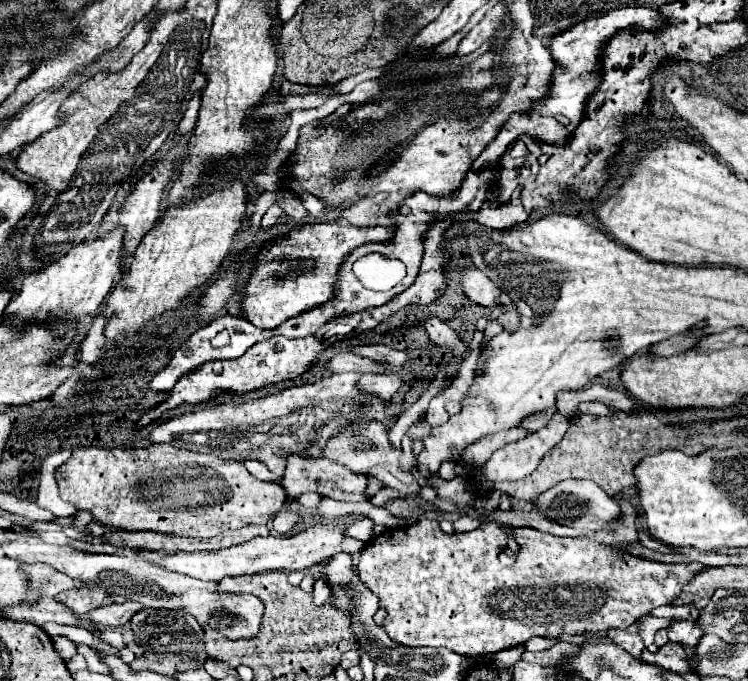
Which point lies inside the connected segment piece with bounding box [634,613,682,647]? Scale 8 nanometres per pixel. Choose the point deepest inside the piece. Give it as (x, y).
(647, 624)

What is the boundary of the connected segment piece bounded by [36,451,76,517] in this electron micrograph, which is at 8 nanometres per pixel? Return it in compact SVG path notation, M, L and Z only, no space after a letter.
M56 451L52 455L48 455L44 461L42 461L42 467L40 467L40 487L38 487L38 495L36 495L36 503L58 515L58 517L70 517L76 513L76 509L72 505L68 505L66 501L60 499L58 495L58 485L56 485L56 479L54 479L54 469L58 465L62 465L66 459L70 457L70 451Z

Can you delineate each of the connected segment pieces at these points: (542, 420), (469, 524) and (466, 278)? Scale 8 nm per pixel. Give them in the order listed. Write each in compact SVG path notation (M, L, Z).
M552 408L540 413L535 413L534 417L528 417L528 421L524 421L524 425L520 425L520 427L526 427L526 429L530 429L530 431L538 431L538 429L542 429L542 427L546 425L546 421L551 419L556 412L556 408Z
M468 515L461 516L453 523L454 531L458 533L470 532L478 528L482 524L478 519L472 518Z
M464 267L460 271L460 285L472 303L484 307L496 307L502 299L500 287L476 267Z

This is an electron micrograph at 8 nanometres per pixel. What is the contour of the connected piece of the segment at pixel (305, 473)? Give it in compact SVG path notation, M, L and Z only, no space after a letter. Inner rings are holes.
M302 453L286 455L286 477L282 479L282 485L290 499L296 499L298 495L306 491L314 491L314 493L320 493L324 497L332 497L338 501L364 501L366 483L368 479L364 475L356 475L326 457L308 457ZM316 481L322 481L322 485L316 485Z

